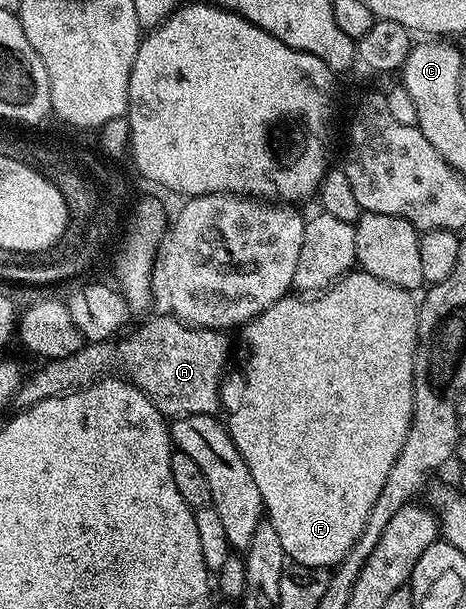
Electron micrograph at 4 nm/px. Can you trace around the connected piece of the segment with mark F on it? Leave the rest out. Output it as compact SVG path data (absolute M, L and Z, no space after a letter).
M362 272L347 273L338 281L332 283L331 286L328 286L326 290L316 293L314 296L295 297L297 298L288 296L277 300L277 304L265 308L265 312L261 312L253 321L242 327L241 334L243 334L243 342L247 345L247 375L243 378L243 406L237 407L236 410L232 412L231 419L226 419L225 425L228 432L231 433L233 444L237 444L237 452L241 452L241 456L253 476L253 481L257 484L257 492L261 492L266 521L271 522L273 528L277 528L277 537L281 539L281 548L285 548L288 559L296 566L333 568L343 559L345 552L349 552L349 548L353 548L353 540L357 540L357 536L361 536L361 528L365 528L365 524L369 520L369 512L373 509L373 504L377 501L377 495L380 494L382 486L385 485L385 480L389 476L389 468L393 468L393 464L405 444L407 433L411 427L413 392L415 391L415 349L419 343L419 308L417 298L415 298L416 295L412 293L412 291L402 290L393 284L385 284L385 280L377 280L377 276L369 276Z

